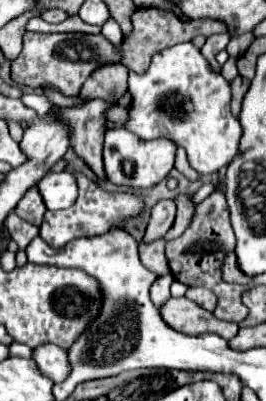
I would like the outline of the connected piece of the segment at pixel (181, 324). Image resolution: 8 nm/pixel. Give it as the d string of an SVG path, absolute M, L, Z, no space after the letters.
M169 298L165 306L161 308L163 320L177 332L183 332L187 336L199 336L203 332L219 334L227 340L231 340L239 332L237 322L223 322L213 316L213 312L203 310L201 306L195 306L195 302L183 298Z

